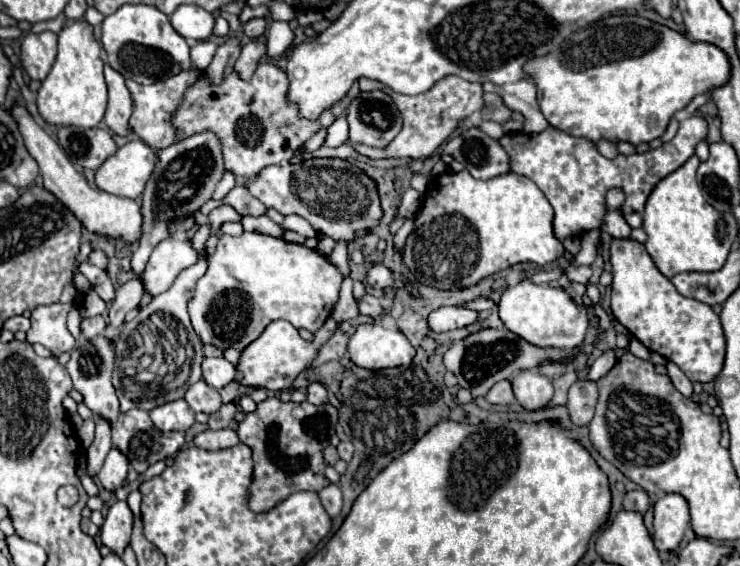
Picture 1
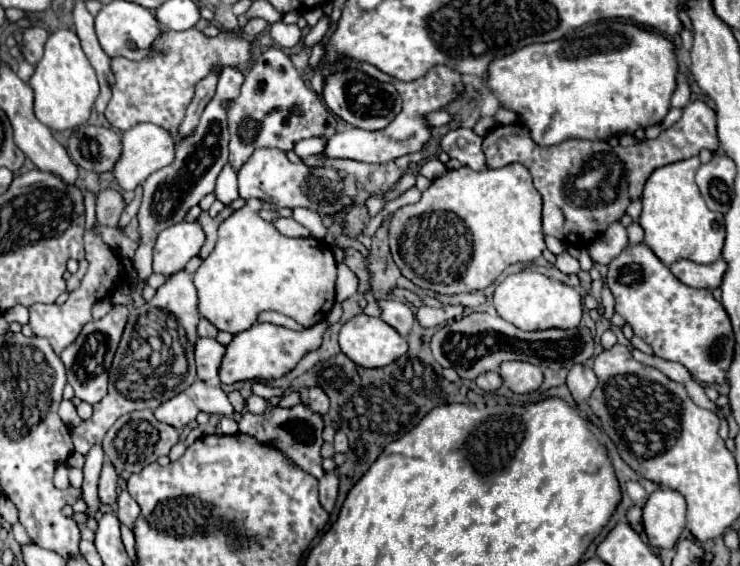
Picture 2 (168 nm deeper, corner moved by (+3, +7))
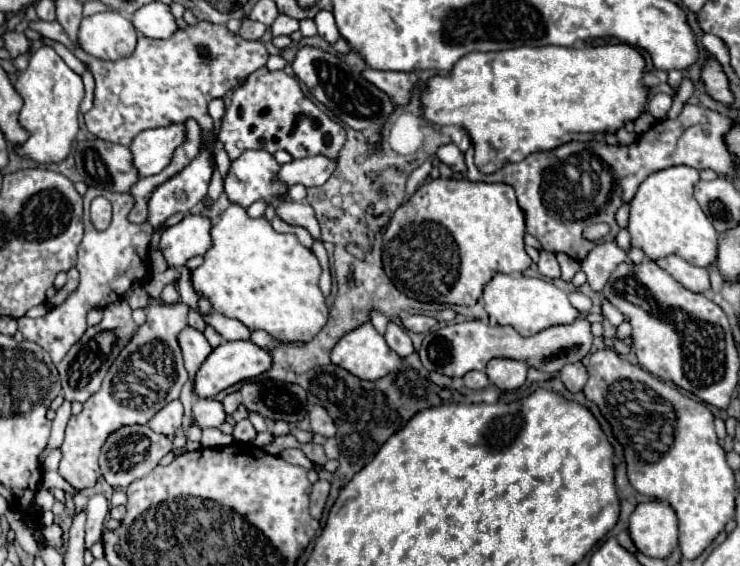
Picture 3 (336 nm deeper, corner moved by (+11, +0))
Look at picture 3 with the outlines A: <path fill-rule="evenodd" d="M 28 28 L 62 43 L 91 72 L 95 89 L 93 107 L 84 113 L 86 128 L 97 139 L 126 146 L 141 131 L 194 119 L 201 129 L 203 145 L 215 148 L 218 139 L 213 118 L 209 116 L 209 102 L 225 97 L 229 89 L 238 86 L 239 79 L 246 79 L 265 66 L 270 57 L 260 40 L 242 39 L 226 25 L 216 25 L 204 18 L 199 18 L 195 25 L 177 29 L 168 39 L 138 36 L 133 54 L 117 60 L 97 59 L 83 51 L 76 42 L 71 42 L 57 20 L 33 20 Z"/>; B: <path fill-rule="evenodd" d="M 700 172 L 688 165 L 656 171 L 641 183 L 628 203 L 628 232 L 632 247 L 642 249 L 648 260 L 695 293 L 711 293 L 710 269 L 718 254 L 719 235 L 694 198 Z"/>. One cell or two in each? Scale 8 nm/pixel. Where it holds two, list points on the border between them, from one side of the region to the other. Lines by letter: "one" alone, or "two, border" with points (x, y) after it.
A: one
B: two, border (653, 261), (656, 258), (673, 253), (696, 266), (709, 269)

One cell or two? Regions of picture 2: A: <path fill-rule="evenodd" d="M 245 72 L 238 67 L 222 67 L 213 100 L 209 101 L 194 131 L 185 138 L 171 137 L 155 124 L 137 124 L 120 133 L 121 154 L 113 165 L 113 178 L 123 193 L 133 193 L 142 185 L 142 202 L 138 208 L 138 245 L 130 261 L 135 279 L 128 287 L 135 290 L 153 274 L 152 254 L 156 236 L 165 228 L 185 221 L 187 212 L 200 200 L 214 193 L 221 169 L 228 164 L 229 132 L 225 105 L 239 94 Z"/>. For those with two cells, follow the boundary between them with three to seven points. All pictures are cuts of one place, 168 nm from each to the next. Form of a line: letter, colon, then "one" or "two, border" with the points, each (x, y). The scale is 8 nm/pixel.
A: two, border (175, 137), (173, 139), (173, 158), (167, 165), (153, 171), (142, 182), (142, 185)

